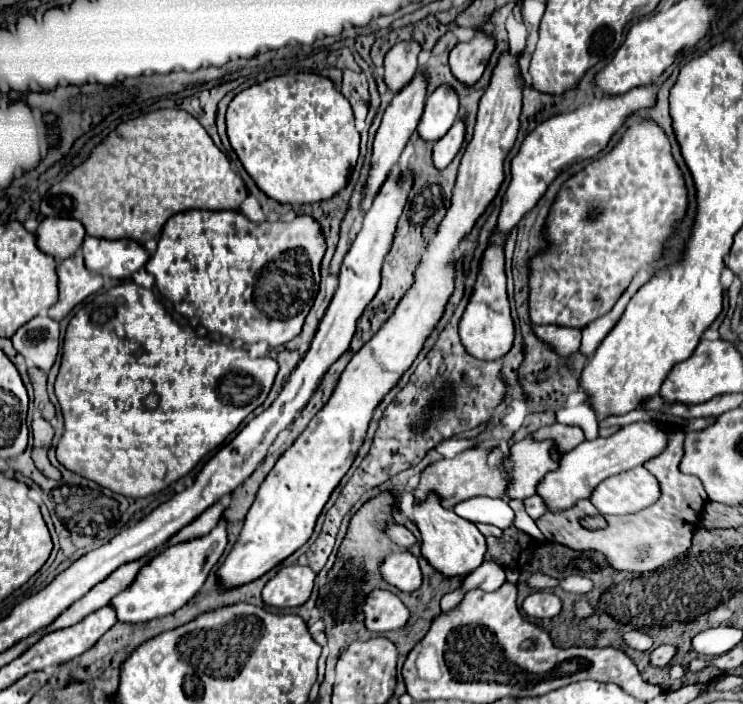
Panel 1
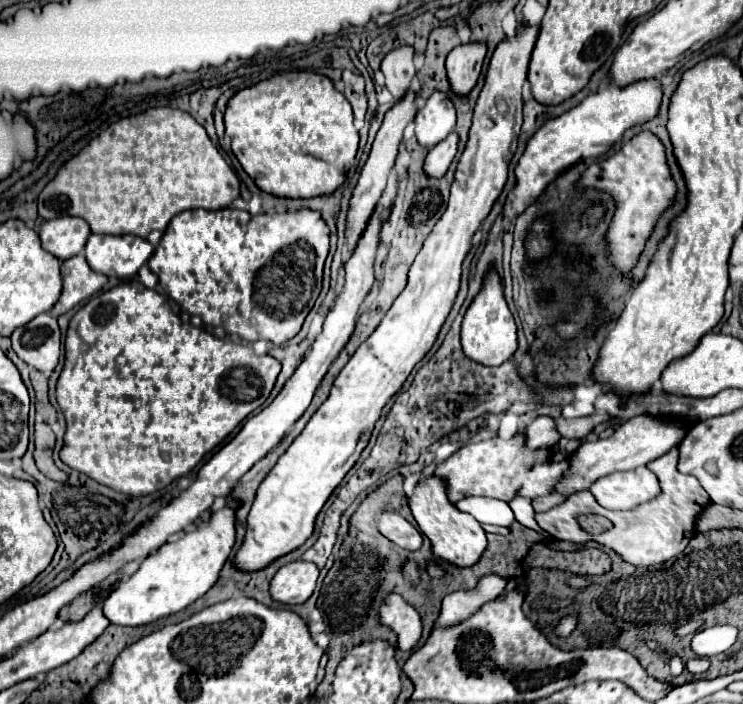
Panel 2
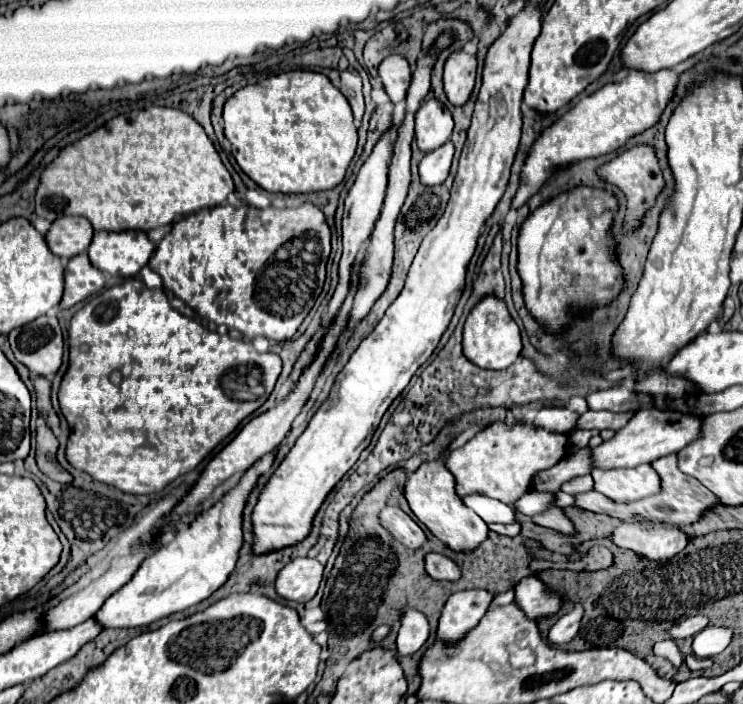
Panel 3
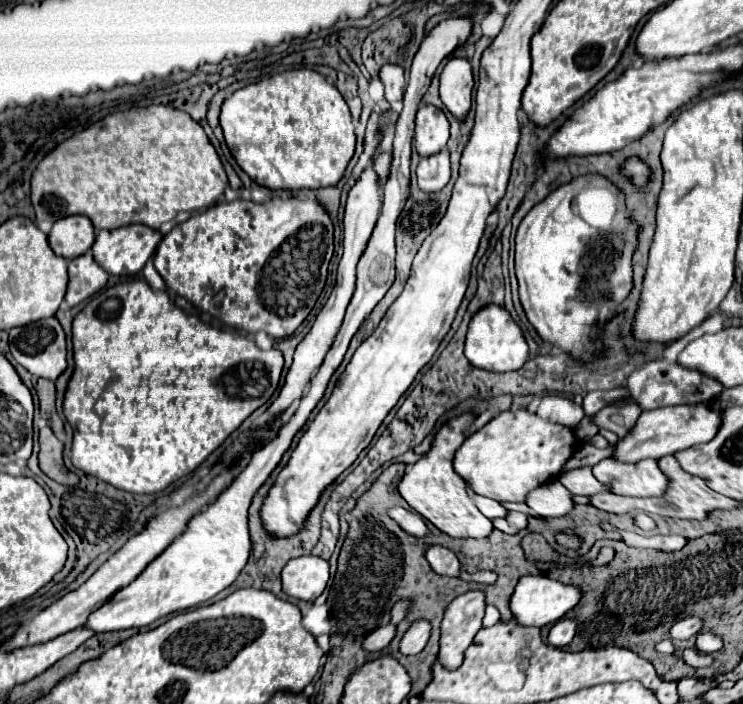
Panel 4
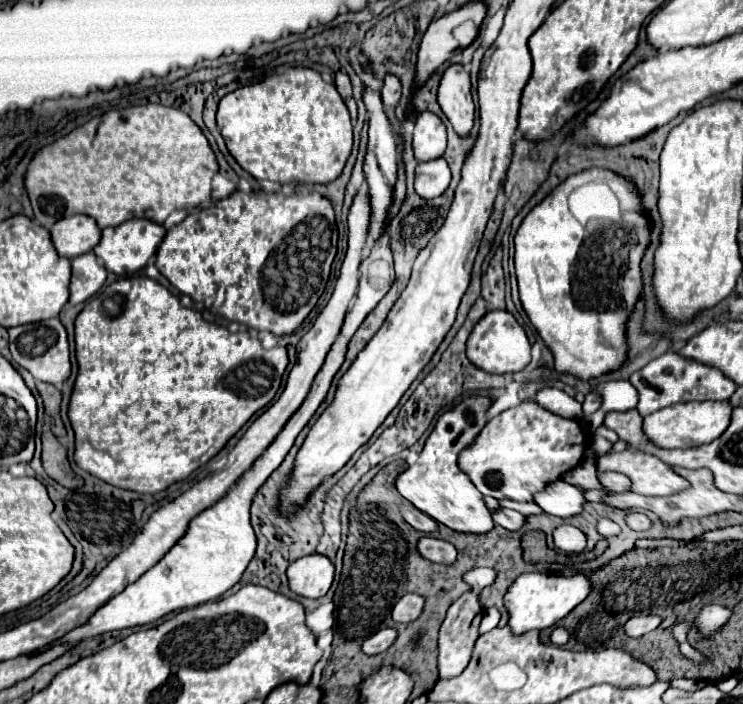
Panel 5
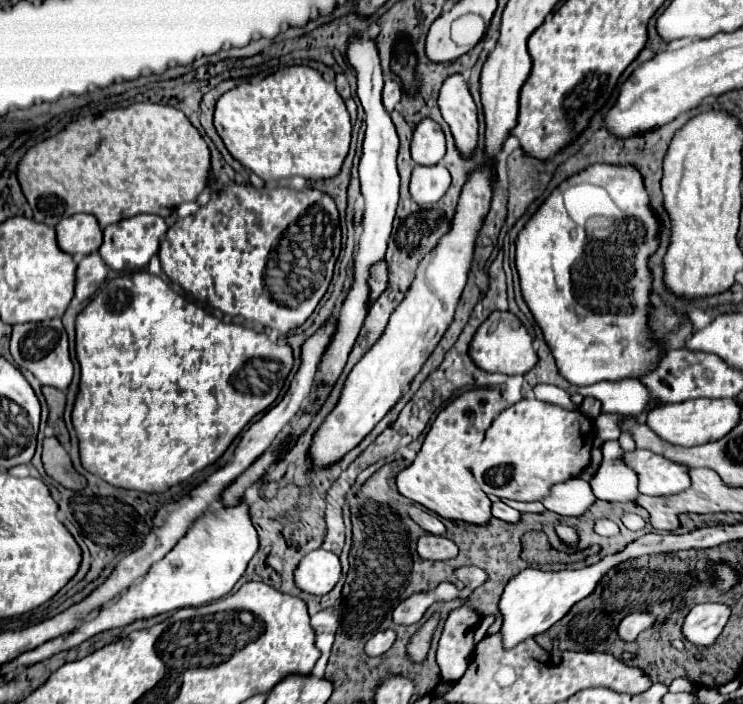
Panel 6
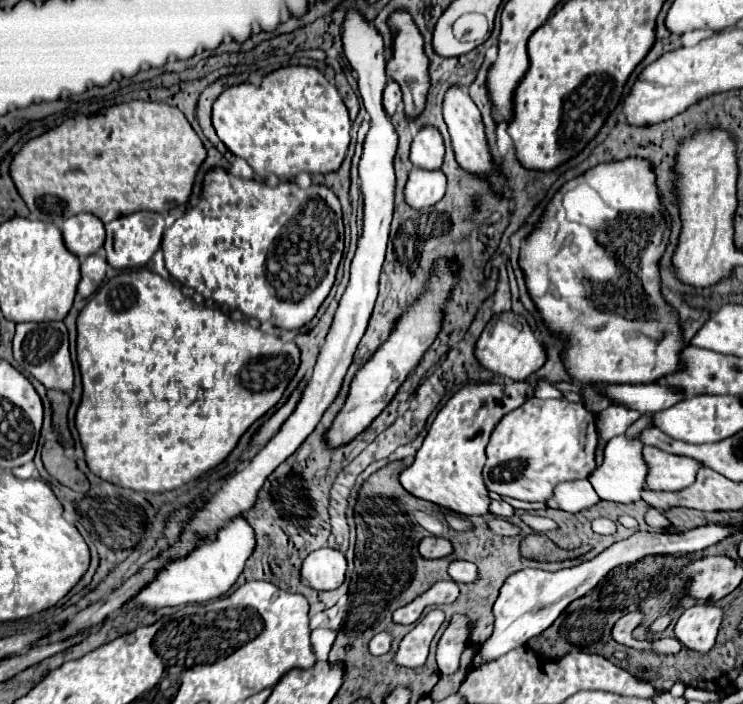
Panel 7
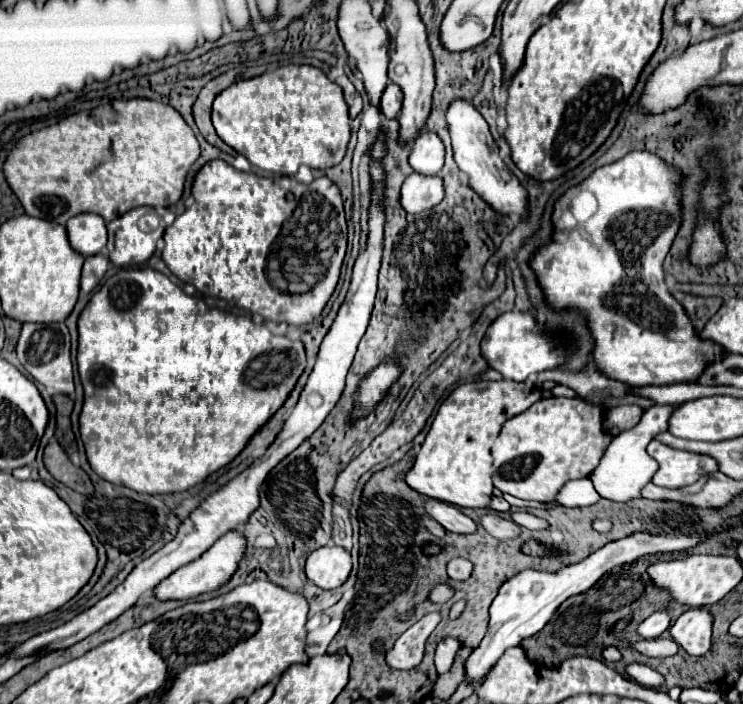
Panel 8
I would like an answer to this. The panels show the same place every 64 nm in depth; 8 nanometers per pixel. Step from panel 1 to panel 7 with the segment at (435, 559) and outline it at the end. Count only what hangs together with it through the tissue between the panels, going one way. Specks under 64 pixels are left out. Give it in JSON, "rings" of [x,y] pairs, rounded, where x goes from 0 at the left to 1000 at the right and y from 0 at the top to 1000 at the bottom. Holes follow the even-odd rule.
{"rings":[[[638,543],[611,557],[587,588],[568,636],[560,642],[560,653],[538,673],[544,696],[560,707],[584,713],[598,724],[616,730],[654,730],[659,719],[657,693],[649,679],[654,656],[654,634],[668,602],[689,582],[700,580],[708,568],[719,565],[721,545],[716,543]]]}

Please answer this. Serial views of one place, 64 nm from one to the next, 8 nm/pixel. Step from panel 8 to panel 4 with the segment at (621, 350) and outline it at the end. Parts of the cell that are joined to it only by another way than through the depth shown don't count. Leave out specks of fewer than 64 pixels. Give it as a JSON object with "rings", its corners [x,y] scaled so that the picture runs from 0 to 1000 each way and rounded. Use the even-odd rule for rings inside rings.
{"rings":[[[808,247],[773,253],[740,273],[708,304],[694,330],[694,389],[708,452],[713,452],[732,486],[754,494],[778,517],[799,517],[810,509],[816,491],[808,486],[808,474],[829,449],[829,435],[848,420],[853,406],[851,364],[859,355],[859,332],[861,321],[851,313],[840,273]]]}

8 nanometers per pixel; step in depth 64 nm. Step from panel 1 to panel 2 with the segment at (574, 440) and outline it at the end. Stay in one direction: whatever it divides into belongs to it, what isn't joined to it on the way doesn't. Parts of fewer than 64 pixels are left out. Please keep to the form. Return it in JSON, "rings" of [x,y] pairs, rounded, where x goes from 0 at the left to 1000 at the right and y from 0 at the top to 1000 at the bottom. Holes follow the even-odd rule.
{"rings":[[[794,588],[783,594],[770,594],[770,597],[751,597],[751,611],[759,622],[786,622],[794,611],[799,611],[805,602],[821,599],[824,591],[818,588]]]}

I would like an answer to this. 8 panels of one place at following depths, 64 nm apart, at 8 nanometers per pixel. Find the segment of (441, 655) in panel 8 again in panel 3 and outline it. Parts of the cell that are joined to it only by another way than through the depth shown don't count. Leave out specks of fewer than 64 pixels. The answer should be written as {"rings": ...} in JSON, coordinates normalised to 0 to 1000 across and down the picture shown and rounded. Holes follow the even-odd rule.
{"rings":[[[624,838],[603,849],[595,864],[590,906],[600,918],[619,915],[635,892],[641,892],[662,855],[662,844],[654,838]]]}

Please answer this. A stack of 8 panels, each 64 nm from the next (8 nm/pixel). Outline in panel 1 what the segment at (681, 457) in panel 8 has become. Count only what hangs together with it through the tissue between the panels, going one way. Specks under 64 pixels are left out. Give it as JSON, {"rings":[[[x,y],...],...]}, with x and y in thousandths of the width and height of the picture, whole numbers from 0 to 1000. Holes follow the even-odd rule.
{"rings":[[[867,662],[810,682],[794,710],[810,730],[851,730],[888,707],[886,682]]]}

